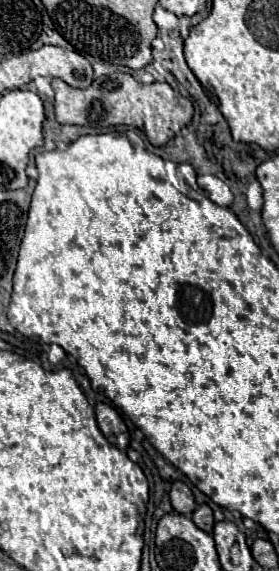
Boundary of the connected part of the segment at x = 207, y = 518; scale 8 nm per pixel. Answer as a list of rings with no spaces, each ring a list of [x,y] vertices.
[[[202,504],[202,506],[198,506],[196,510],[194,510],[194,514],[192,514],[192,520],[194,520],[194,524],[198,526],[198,528],[202,528],[204,532],[212,532],[212,528],[214,528],[214,516],[212,516],[212,510],[210,510],[210,506],[206,506],[206,504]]]

